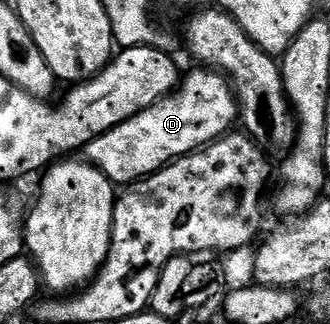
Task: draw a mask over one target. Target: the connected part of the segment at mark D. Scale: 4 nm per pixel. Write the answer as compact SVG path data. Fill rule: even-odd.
M198 67L195 73L187 77L185 74L167 97L161 97L152 107L92 139L85 147L84 157L97 165L115 186L129 187L171 161L199 152L202 146L225 137L235 128L239 117L238 99L229 80L209 67Z

